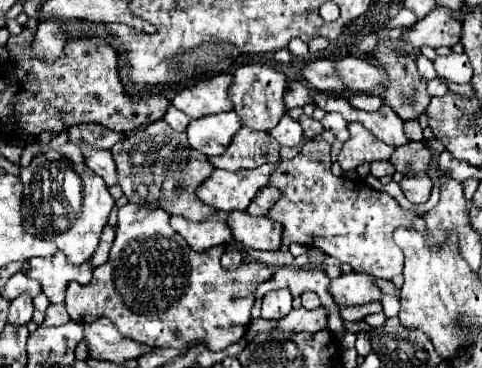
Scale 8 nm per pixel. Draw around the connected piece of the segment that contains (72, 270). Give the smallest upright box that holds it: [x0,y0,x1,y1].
[22,251,94,303]

